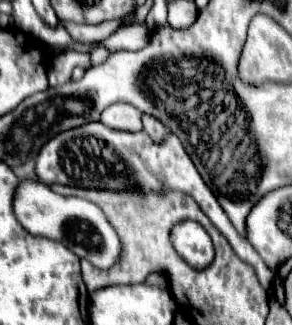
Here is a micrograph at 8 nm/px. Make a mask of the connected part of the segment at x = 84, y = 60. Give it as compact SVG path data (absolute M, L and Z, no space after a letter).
M74 50L58 54L52 60L52 66L50 66L50 72L48 72L50 86L58 86L58 84L68 82L70 74L76 66L88 70L90 68L90 54L82 54L82 52L74 52Z

